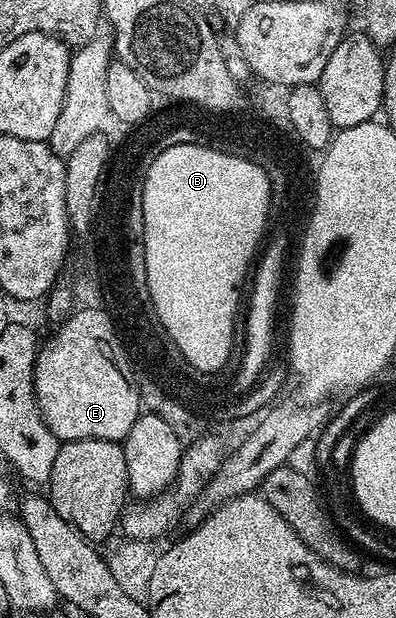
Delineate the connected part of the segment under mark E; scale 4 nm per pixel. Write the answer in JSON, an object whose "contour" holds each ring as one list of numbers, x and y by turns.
{"contour":[[85,309,63,320,65,322,48,339,48,344,36,352,36,367,32,370,32,384,36,390,36,404,48,428,61,441,79,439,115,439,122,441,130,433,134,421,142,413,140,394,125,370,126,352,111,316,98,309]]}

